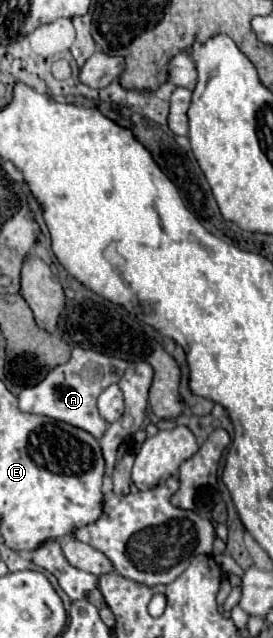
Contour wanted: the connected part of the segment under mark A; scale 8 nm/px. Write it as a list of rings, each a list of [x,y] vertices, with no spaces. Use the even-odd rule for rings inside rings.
[[[77,346],[67,364],[53,368],[49,372],[49,376],[35,388],[23,388],[19,392],[19,408],[23,412],[43,414],[43,416],[67,422],[75,428],[87,430],[95,438],[101,438],[107,424],[105,424],[105,420],[101,420],[101,416],[97,412],[97,398],[109,384],[119,382],[125,368],[127,368],[127,362],[121,358],[107,356],[107,354],[101,354],[95,350],[83,350]]]

